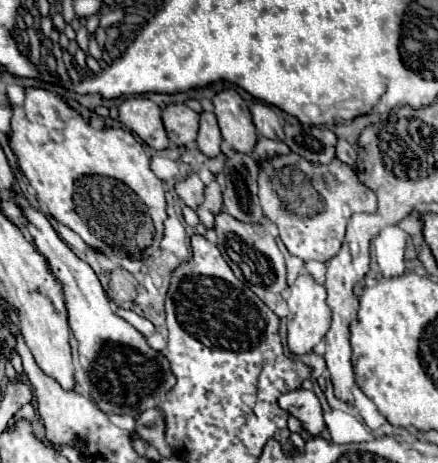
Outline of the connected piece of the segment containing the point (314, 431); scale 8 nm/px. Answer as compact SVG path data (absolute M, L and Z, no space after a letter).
M297 389L297 391L289 391L285 395L279 397L279 405L281 409L285 409L289 415L297 417L301 427L311 435L317 437L325 423L323 423L323 411L319 405L319 399L313 391L305 391L305 389Z

